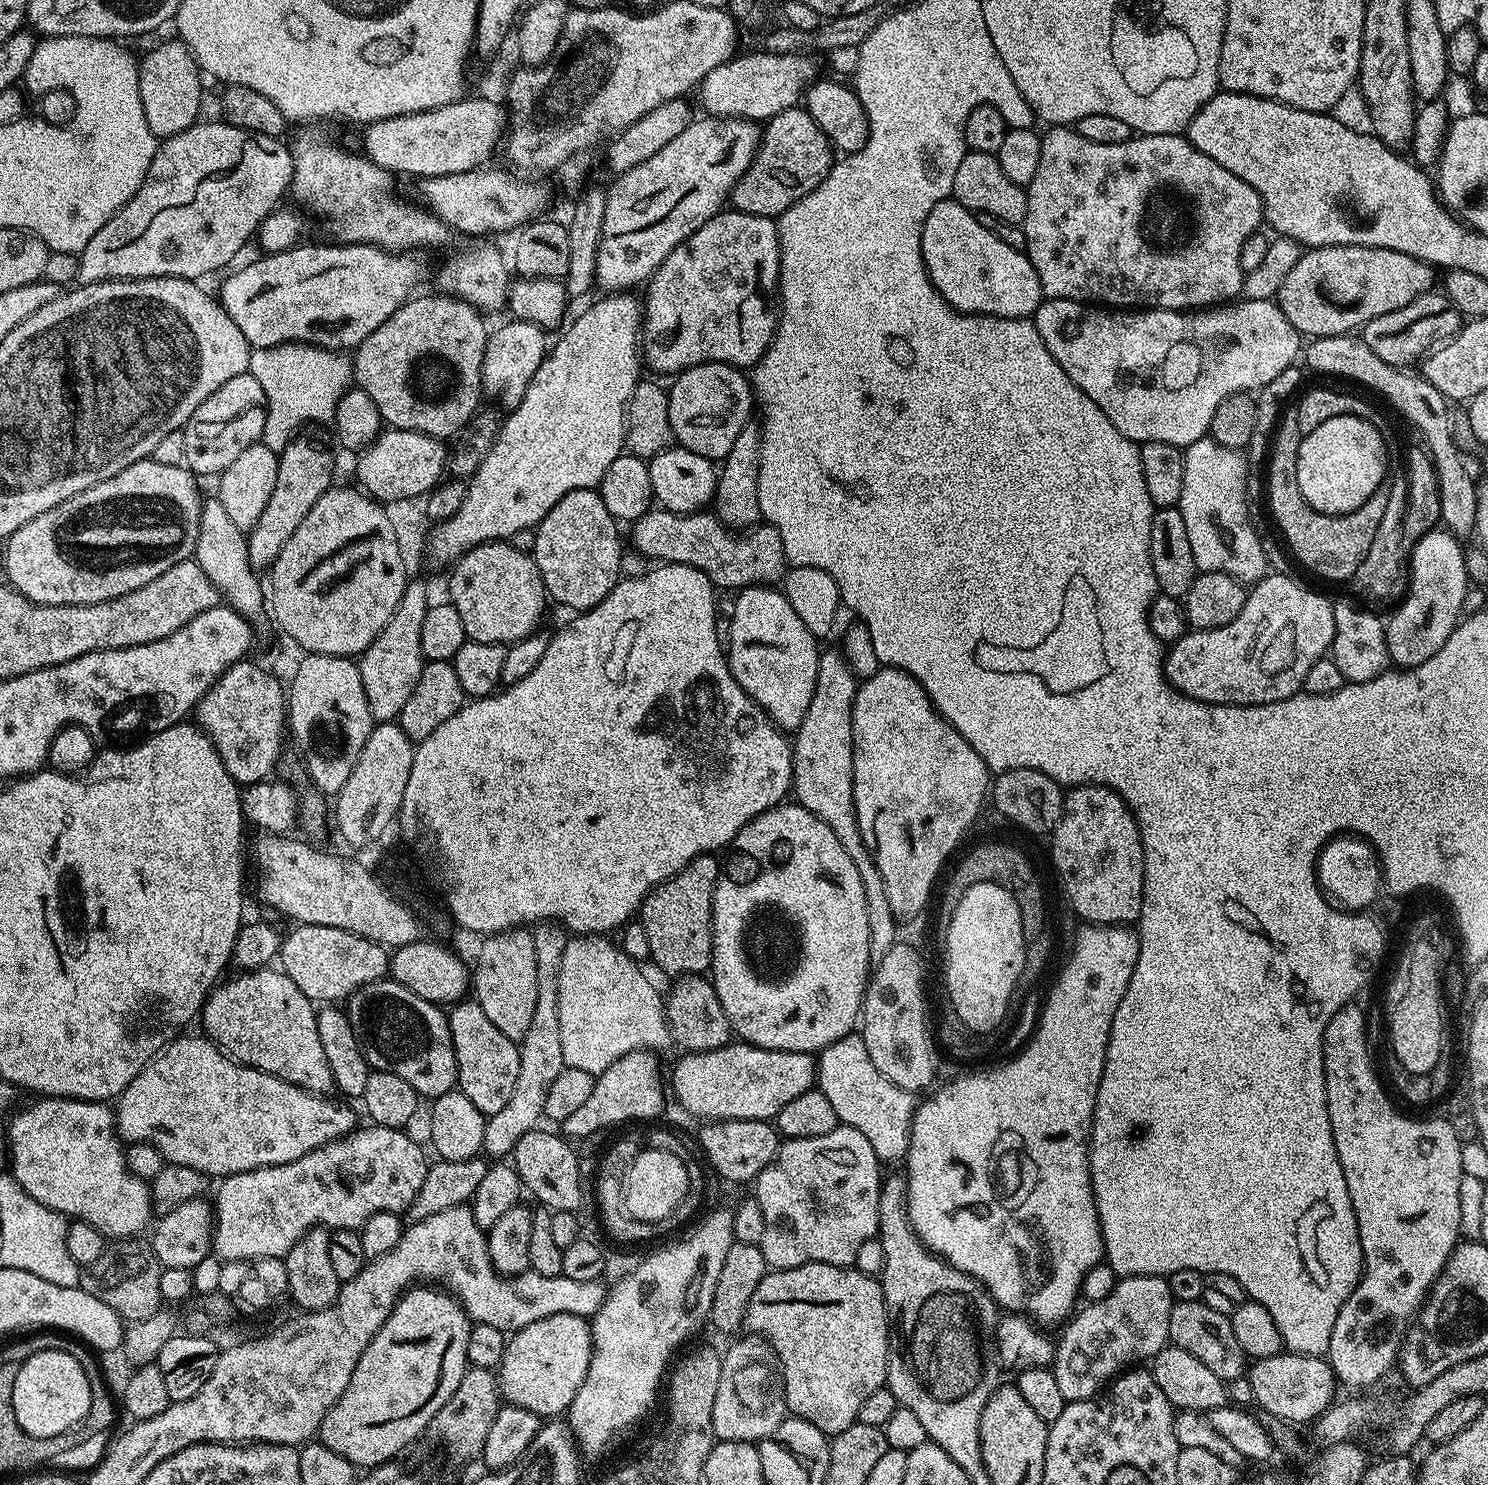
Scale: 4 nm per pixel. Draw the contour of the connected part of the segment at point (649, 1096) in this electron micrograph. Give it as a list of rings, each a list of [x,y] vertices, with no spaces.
[[[652,1050],[631,1052],[607,1070],[595,1077],[596,1085],[590,1090],[590,1098],[580,1109],[574,1110],[570,1118],[562,1122],[563,1135],[592,1136],[599,1128],[608,1128],[611,1124],[624,1124],[627,1120],[652,1120],[664,1108],[666,1084],[660,1081],[660,1068],[656,1065],[657,1053]]]

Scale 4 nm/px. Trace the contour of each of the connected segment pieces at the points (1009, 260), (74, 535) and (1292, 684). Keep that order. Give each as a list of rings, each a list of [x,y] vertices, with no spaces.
[[[951,198],[938,202],[934,210],[926,218],[926,226],[920,239],[924,270],[932,279],[932,285],[946,298],[946,302],[959,312],[971,312],[974,316],[1001,316],[1007,320],[1026,320],[1035,317],[1038,306],[1042,303],[1042,293],[1038,274],[1028,261],[1024,252],[1014,250],[1014,246],[1006,246],[1002,238],[998,238],[986,226],[982,226],[979,215],[962,207]]]
[[[151,458],[126,466],[126,470],[114,474],[114,478],[106,478],[106,482],[98,482],[82,490],[74,498],[63,500],[58,506],[46,510],[46,514],[38,514],[38,518],[14,530],[14,534],[8,537],[3,545],[3,548],[5,547],[4,572],[8,575],[7,583],[36,604],[97,604],[113,600],[122,594],[130,594],[130,590],[138,590],[138,586],[146,586],[146,582],[154,582],[158,574],[170,570],[170,566],[189,559],[195,553],[202,503],[200,488],[196,483],[198,483],[197,477],[184,466],[162,466],[157,460]]]
[[[1284,574],[1272,575],[1276,576],[1268,576],[1250,588],[1246,602],[1242,606],[1242,614],[1238,614],[1238,618],[1234,618],[1234,622],[1230,622],[1221,628],[1201,628],[1189,631],[1167,649],[1164,658],[1164,674],[1168,677],[1169,685],[1175,691],[1184,693],[1192,700],[1201,700],[1203,704],[1269,704],[1295,696],[1303,689],[1304,679],[1310,670],[1310,666],[1314,666],[1314,662],[1325,659],[1326,653],[1332,647],[1332,635],[1336,632],[1336,627],[1332,625],[1333,601],[1327,600],[1324,596],[1319,596],[1316,592],[1311,592],[1306,585],[1299,584],[1298,581],[1291,580],[1288,576],[1280,576]]]

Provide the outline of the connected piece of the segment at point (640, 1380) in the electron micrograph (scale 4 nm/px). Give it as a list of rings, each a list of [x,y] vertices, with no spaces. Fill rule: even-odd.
[[[720,1208],[701,1222],[700,1229],[693,1236],[669,1248],[660,1248],[653,1256],[646,1257],[629,1276],[622,1277],[605,1295],[604,1303],[590,1320],[592,1357],[588,1373],[582,1386],[578,1386],[578,1394],[574,1394],[574,1402],[566,1413],[566,1423],[585,1457],[606,1455],[619,1440],[626,1439],[647,1418],[648,1411],[655,1404],[657,1407],[662,1379],[674,1357],[681,1351],[679,1348],[703,1324],[709,1323],[714,1286],[718,1286],[718,1274],[722,1274],[726,1250],[730,1250],[735,1238],[732,1213],[728,1208]]]

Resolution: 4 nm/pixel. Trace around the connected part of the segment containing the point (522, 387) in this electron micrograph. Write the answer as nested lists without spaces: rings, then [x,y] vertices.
[[[512,318],[509,321],[509,324],[502,325],[488,337],[488,345],[484,348],[480,387],[485,397],[493,396],[505,404],[505,409],[511,410],[523,398],[530,378],[534,378],[534,370],[538,370],[538,366],[544,361],[546,332],[537,324],[525,320]]]

